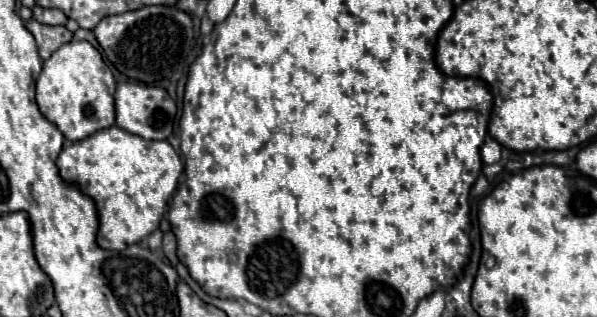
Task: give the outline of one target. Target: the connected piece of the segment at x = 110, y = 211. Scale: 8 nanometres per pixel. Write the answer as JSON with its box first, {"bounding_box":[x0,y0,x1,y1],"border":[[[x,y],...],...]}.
{"bounding_box":[56,125,184,251],"border":[[[116,125],[96,131],[82,141],[66,143],[56,165],[68,183],[78,183],[80,189],[96,201],[100,217],[98,245],[114,251],[140,243],[158,229],[168,199],[176,191],[184,171],[178,153],[168,141],[142,139]]]}

